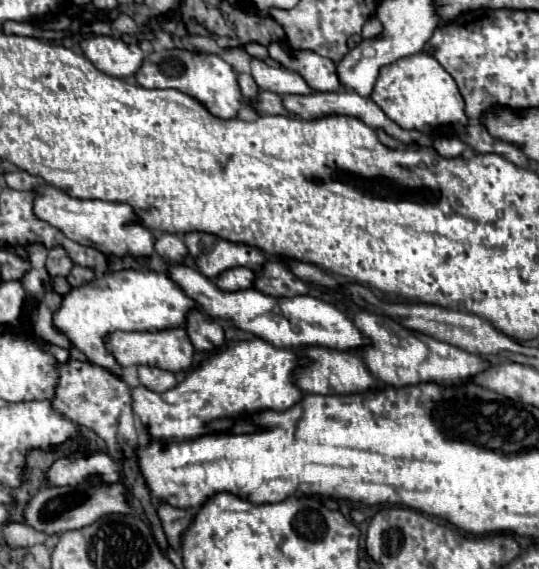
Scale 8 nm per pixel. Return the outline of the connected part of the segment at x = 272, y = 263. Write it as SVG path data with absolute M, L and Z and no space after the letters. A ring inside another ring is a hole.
M270 259L260 273L256 273L254 287L270 297L296 297L308 295L308 285L296 279L280 261Z

